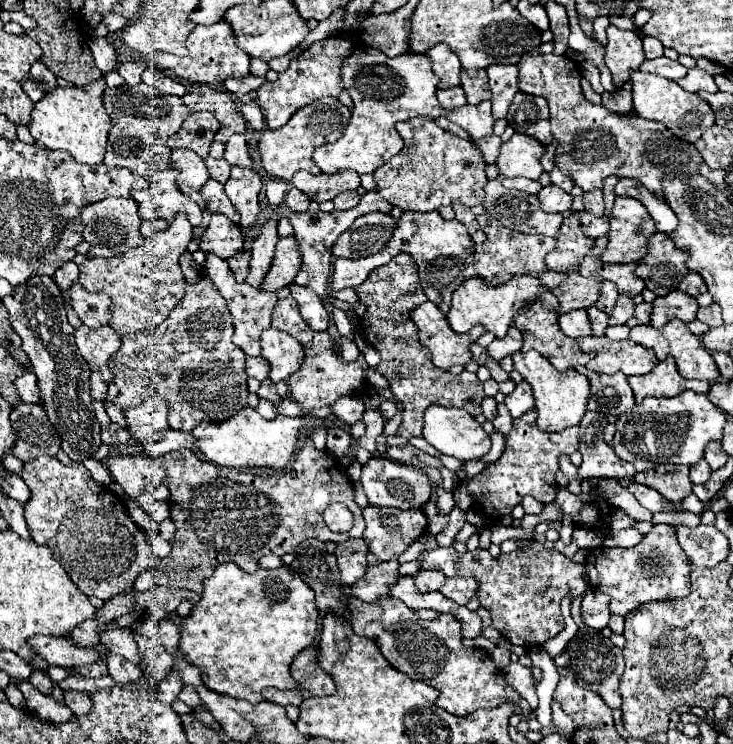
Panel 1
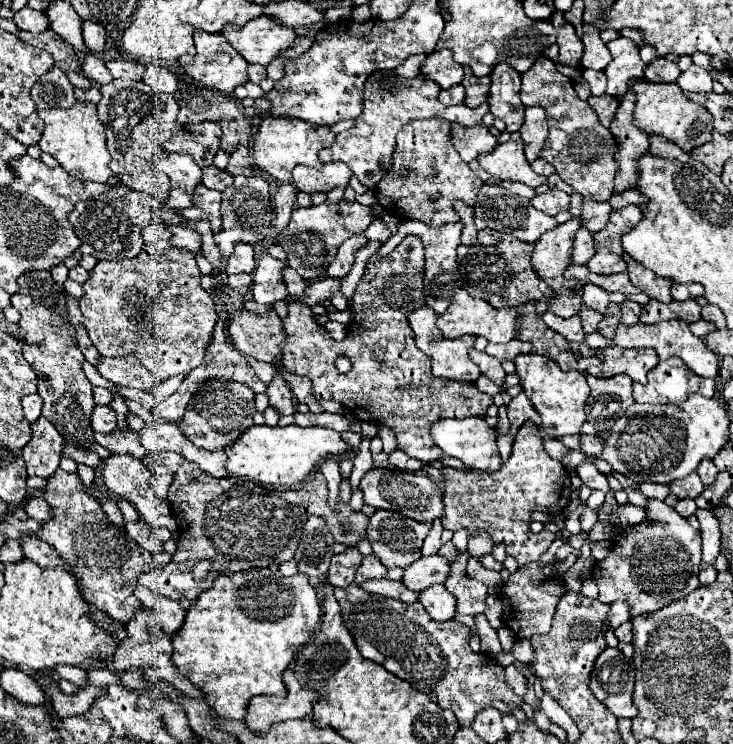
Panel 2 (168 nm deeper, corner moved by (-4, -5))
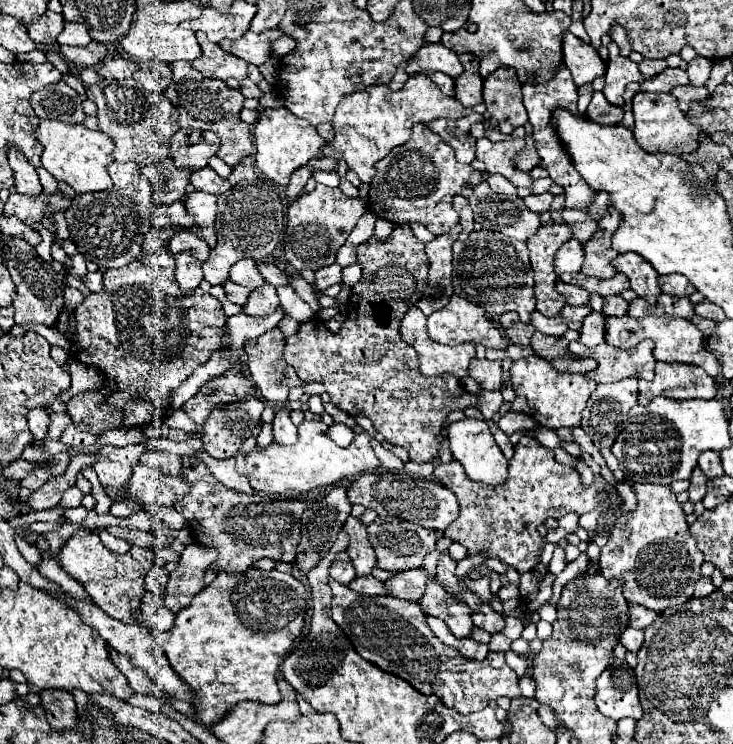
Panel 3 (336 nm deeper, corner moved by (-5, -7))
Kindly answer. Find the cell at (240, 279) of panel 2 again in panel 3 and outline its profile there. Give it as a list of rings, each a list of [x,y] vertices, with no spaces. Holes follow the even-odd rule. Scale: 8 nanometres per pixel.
[[[227,280],[227,282],[225,282],[225,294],[227,294],[227,300],[233,302],[233,304],[245,304],[249,292],[251,292],[249,288],[239,286],[239,284],[235,284],[233,280]]]

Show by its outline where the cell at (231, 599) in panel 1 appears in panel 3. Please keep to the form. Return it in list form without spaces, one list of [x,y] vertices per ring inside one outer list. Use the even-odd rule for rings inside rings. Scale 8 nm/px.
[[[251,567],[241,574],[219,572],[217,578],[201,590],[193,602],[183,608],[169,636],[155,632],[155,640],[163,646],[167,660],[173,670],[195,690],[195,712],[197,720],[205,726],[217,724],[229,714],[229,710],[243,700],[277,704],[281,700],[281,692],[277,688],[277,672],[287,654],[291,654],[295,638],[301,634],[307,614],[307,586],[291,574],[283,574],[279,570],[257,570]]]

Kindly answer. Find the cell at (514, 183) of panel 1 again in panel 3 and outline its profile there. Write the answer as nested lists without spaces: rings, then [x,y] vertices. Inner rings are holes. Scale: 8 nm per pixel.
[[[489,176],[487,184],[491,186],[493,192],[505,194],[505,196],[517,196],[517,188],[505,178],[505,176]]]

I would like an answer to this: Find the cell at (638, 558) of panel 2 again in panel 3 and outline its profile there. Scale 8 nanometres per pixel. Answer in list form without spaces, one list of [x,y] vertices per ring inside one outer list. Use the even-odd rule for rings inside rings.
[[[635,482],[631,486],[637,492],[637,510],[623,514],[611,530],[607,544],[601,548],[599,572],[607,580],[619,578],[623,582],[623,596],[629,604],[663,612],[693,598],[697,578],[701,578],[703,554],[669,486]]]

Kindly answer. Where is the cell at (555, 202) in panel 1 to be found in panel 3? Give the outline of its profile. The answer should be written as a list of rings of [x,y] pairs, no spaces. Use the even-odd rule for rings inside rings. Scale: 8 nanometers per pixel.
[[[531,194],[527,198],[523,198],[525,206],[529,206],[529,210],[537,210],[537,212],[547,212],[551,208],[553,202],[553,194]]]

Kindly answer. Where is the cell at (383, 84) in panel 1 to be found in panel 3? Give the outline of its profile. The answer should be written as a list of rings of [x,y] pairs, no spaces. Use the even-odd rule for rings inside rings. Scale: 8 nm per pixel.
[[[425,74],[411,76],[407,84],[401,90],[391,90],[389,86],[369,86],[365,90],[359,90],[357,94],[349,94],[341,100],[341,106],[337,106],[333,128],[335,138],[323,148],[323,156],[331,156],[337,160],[343,160],[349,170],[357,172],[361,182],[371,184],[375,176],[375,162],[385,158],[391,148],[397,144],[405,144],[411,138],[411,128],[417,122],[433,122],[439,118],[465,118],[471,112],[485,112],[485,104],[477,104],[475,108],[461,106],[457,98],[449,98],[437,90],[429,82]]]

